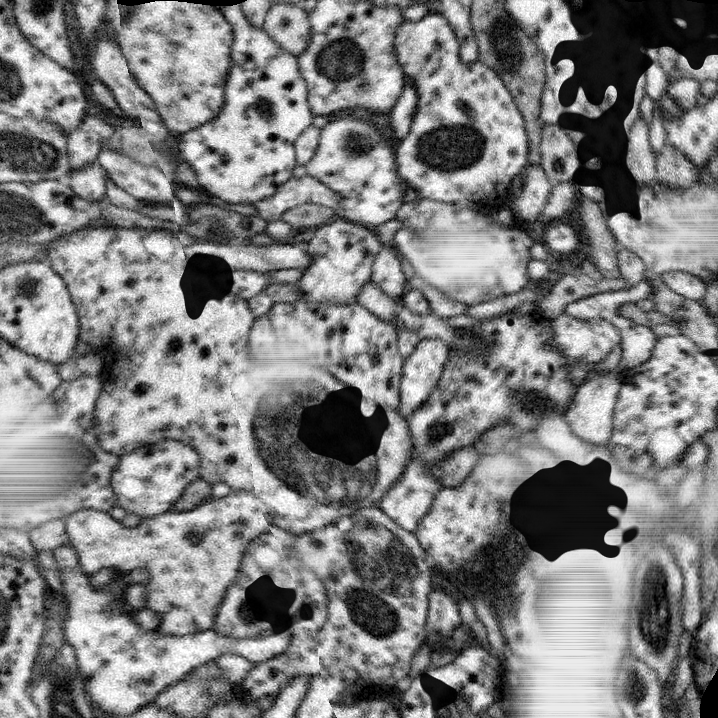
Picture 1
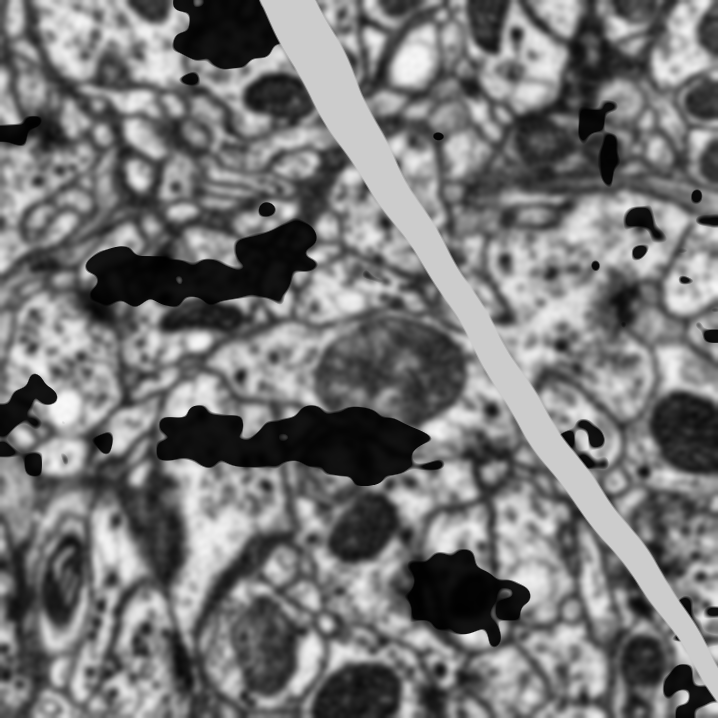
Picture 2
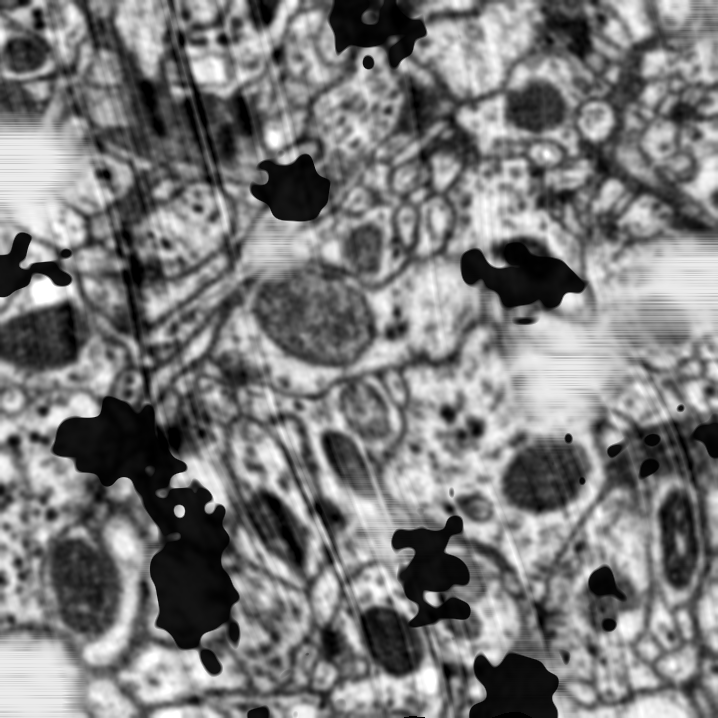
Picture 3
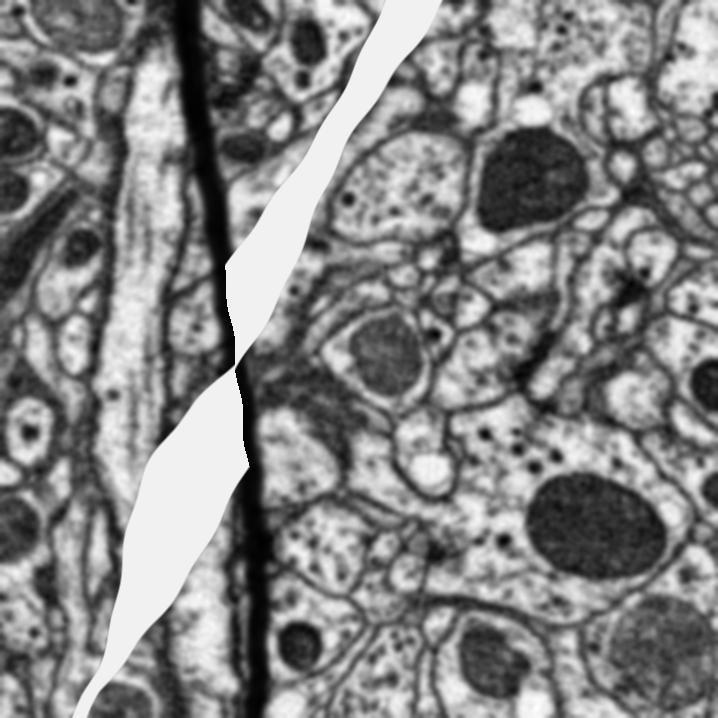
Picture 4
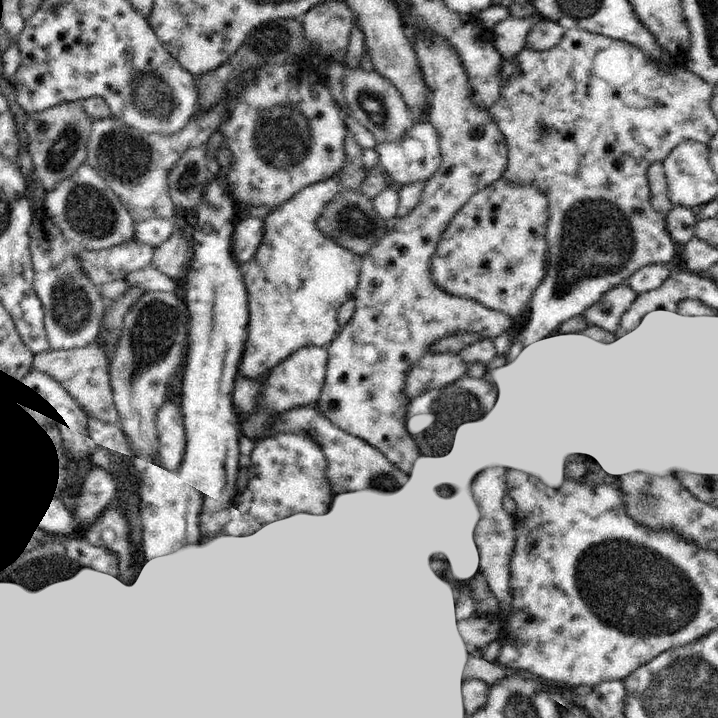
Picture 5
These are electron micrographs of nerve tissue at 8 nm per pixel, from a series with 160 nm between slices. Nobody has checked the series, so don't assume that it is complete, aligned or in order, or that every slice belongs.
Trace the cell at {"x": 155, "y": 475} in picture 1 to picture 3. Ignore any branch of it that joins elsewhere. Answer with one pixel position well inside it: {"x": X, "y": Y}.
{"x": 358, "y": 113}

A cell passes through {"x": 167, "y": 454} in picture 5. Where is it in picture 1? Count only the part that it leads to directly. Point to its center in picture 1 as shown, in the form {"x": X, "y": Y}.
{"x": 27, "y": 303}

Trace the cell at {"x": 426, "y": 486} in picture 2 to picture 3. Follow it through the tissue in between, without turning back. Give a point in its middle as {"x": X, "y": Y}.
{"x": 361, "y": 520}

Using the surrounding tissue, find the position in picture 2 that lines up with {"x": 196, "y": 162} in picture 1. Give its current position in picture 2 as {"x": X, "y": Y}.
{"x": 563, "y": 63}

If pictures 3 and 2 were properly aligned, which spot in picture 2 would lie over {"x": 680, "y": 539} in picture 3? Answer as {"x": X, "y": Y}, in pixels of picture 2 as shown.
{"x": 63, "y": 619}

